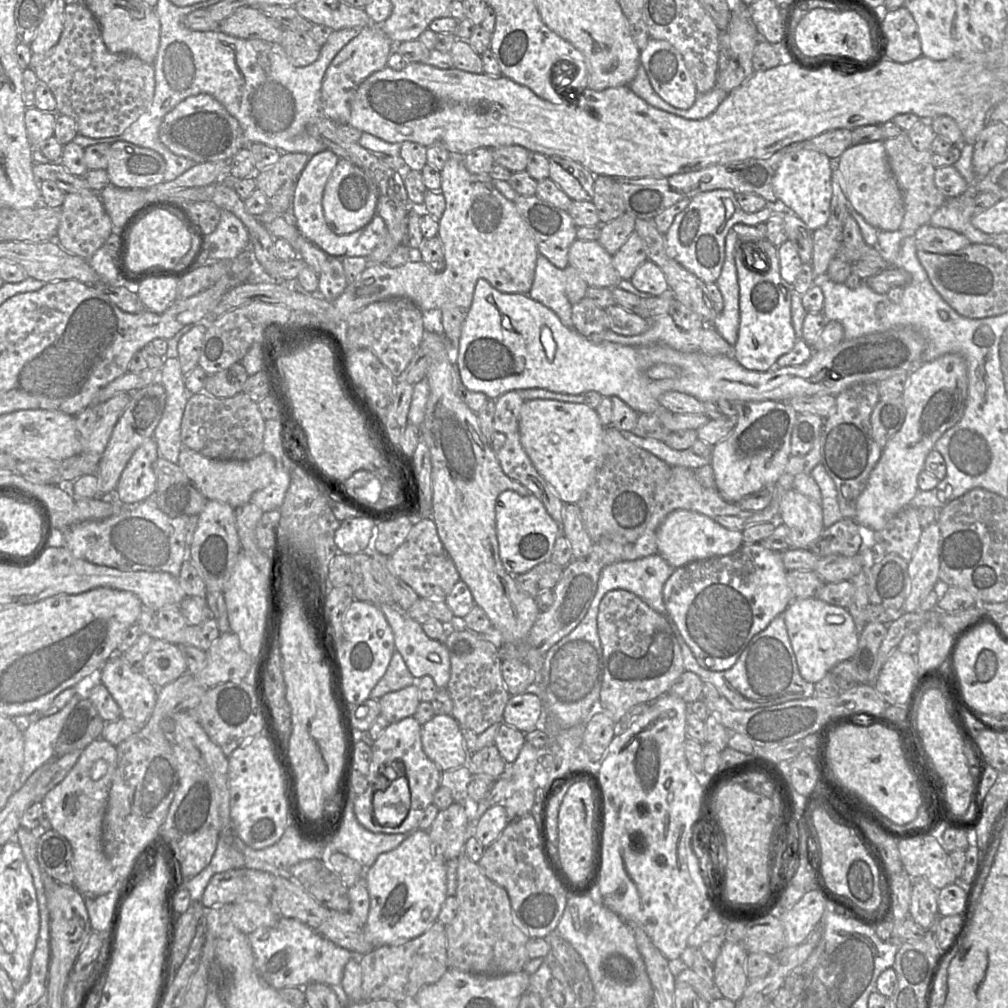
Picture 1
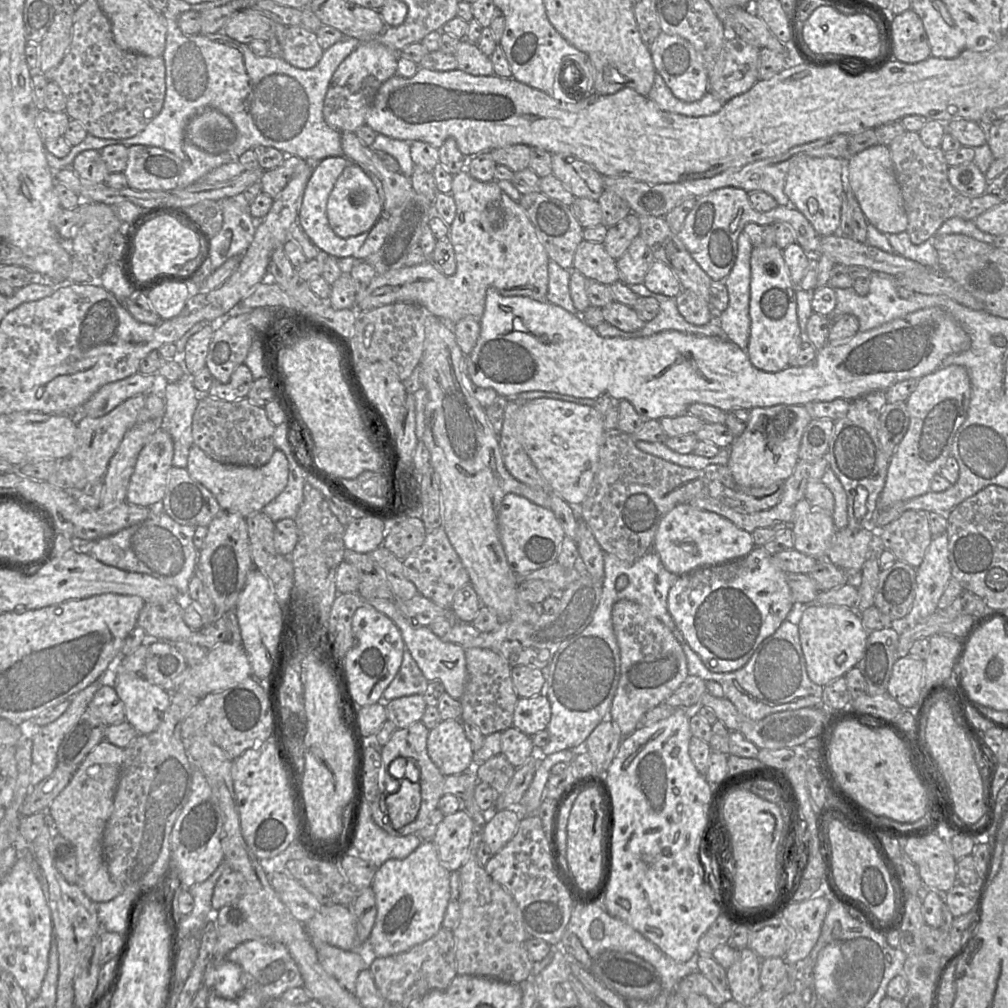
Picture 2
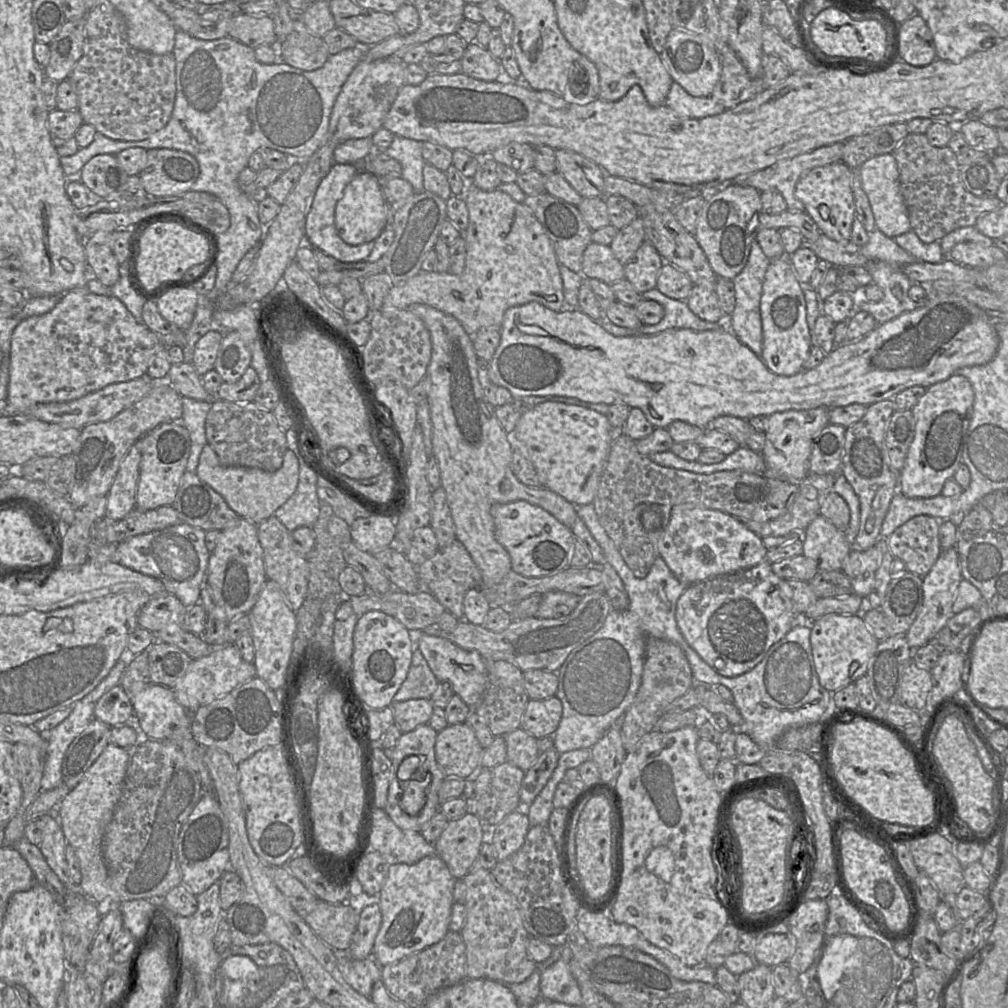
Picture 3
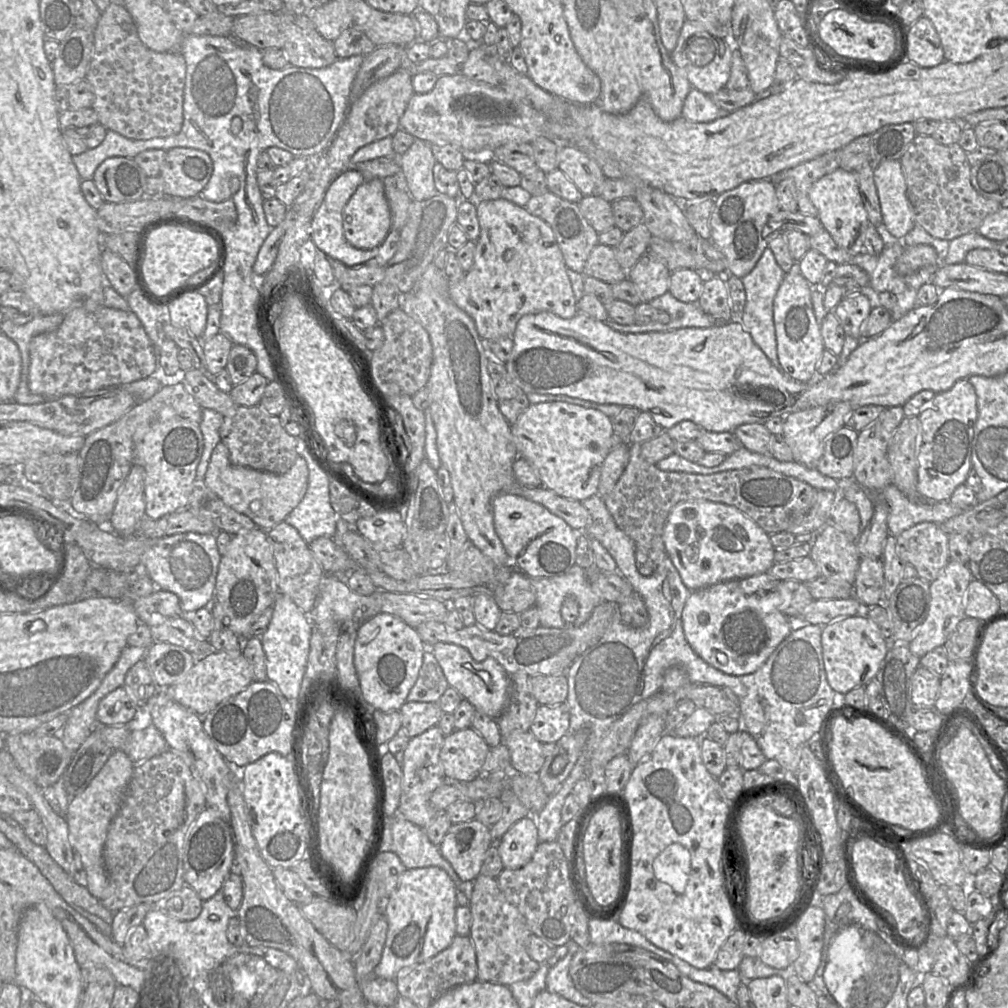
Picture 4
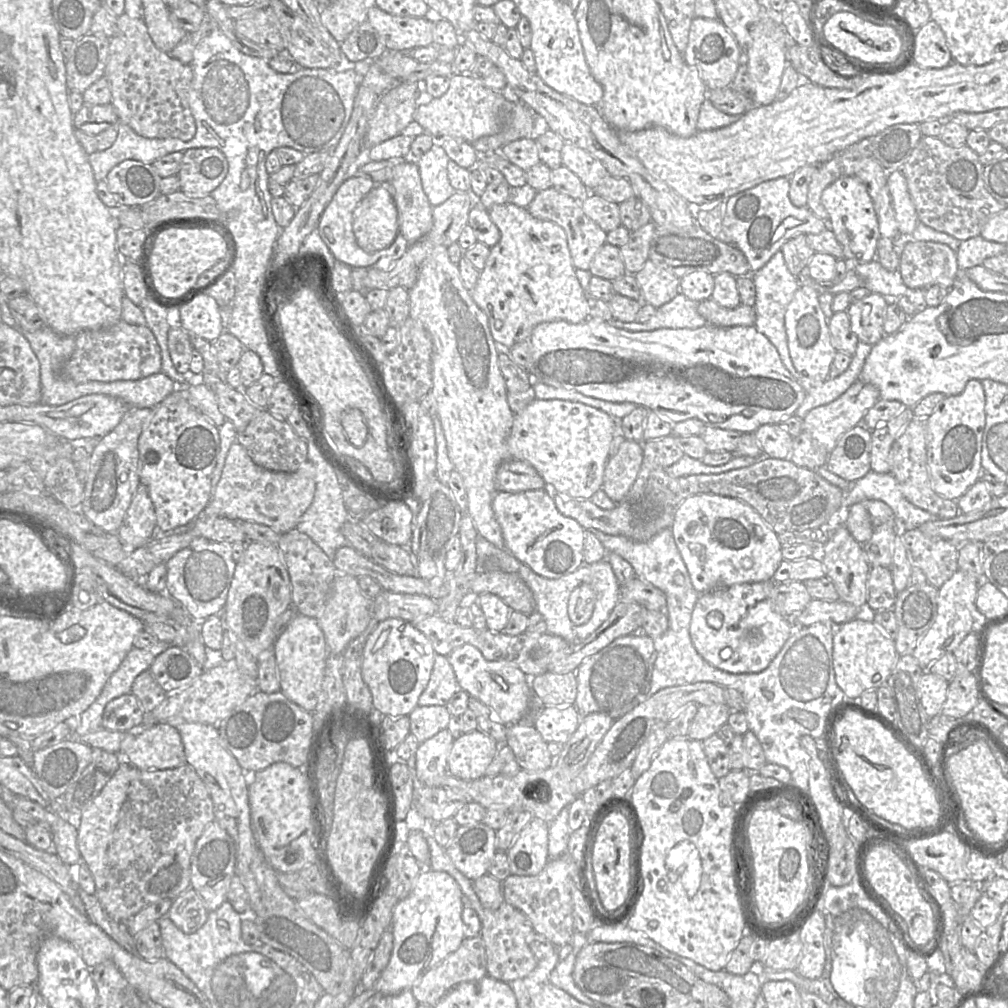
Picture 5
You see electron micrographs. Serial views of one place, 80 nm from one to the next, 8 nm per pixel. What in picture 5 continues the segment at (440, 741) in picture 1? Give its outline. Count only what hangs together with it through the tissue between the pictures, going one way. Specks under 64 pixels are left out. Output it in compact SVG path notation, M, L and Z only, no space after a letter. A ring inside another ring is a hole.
M480 730L461 734L454 739L448 755L447 772L462 780L476 780L485 776L500 745L504 744L498 744Z

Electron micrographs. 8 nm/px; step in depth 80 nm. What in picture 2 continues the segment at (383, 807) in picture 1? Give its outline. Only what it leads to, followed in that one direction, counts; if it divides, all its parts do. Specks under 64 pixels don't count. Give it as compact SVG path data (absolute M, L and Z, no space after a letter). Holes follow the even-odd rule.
M401 779L398 789L385 799L386 812L393 827L411 822L419 812L421 801L419 782Z

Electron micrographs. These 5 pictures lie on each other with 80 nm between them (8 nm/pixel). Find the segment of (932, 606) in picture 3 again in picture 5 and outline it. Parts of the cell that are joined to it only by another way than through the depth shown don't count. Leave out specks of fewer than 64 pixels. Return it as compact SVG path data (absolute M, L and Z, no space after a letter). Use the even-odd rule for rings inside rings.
M958 570L938 589L936 620L912 654L922 668L927 670L945 654L953 653L968 634L975 633L976 636L979 624L985 618L976 606L978 588L979 583L972 575Z

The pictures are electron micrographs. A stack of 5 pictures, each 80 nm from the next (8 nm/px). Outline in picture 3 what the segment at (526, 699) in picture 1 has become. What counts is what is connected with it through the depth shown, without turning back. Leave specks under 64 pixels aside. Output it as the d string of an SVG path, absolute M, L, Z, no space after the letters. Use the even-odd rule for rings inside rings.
M557 697L528 701L520 728L536 739L552 736L562 717L562 703Z

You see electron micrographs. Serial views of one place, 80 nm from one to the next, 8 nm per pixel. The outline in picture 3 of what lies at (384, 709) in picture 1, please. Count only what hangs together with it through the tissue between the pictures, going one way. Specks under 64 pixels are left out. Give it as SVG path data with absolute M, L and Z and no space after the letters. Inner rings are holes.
M411 699L393 702L390 705L394 723L403 732L410 732L419 725L428 724L433 712L433 705L427 699Z

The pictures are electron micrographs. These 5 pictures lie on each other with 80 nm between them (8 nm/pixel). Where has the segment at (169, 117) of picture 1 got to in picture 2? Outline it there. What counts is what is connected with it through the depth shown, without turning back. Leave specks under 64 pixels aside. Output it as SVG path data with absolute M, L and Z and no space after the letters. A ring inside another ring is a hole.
M206 108L189 120L185 136L201 150L220 154L229 150L235 142L237 129L226 115L216 109Z

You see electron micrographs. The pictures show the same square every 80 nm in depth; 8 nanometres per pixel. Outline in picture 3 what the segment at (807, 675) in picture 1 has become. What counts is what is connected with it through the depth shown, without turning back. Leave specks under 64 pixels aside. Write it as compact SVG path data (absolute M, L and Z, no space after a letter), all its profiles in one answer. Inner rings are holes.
M827 614L813 620L810 645L821 686L833 693L854 683L865 674L878 643L862 614Z

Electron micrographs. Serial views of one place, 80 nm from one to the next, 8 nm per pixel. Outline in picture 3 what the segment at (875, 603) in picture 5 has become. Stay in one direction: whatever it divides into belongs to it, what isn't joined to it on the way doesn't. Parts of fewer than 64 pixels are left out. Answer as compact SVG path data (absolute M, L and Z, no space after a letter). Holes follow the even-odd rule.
M875 546L868 550L852 548L845 558L841 570L848 577L853 593L866 598L875 586L875 573L879 565L879 550Z

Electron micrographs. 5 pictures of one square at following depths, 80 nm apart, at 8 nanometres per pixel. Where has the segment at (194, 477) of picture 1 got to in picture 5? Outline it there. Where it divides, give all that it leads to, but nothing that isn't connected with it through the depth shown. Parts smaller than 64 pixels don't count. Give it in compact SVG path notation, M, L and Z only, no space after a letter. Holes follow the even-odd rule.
M234 443L228 448L220 479L203 515L253 521L284 534L297 527L313 502L315 490L316 469L310 461L295 472L275 472L255 464L246 449Z

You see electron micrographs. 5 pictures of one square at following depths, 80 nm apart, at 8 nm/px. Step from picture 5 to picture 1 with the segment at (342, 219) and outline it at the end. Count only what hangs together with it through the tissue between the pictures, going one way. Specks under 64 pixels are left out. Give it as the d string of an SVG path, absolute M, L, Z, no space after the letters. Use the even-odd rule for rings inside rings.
M329 149L310 156L305 168L296 180L291 206L291 220L294 221L295 226L306 239L321 248L329 256L337 258L345 256L368 257L388 235L385 222L379 215L376 214L364 228L344 235L334 233L325 220L322 206L323 193L325 185L339 159Z

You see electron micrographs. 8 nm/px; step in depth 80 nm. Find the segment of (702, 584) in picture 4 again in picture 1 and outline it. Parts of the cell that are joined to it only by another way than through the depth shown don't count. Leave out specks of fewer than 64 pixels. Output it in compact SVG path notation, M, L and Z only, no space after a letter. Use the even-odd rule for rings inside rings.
M684 509L675 510L664 518L656 532L656 543L657 554L675 569L692 562L730 555L744 545L741 531L729 530L706 515Z

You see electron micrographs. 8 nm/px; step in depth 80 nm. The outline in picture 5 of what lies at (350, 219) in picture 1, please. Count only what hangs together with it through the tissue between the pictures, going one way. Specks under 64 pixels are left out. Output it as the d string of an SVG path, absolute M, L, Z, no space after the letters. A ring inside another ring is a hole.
M389 186L373 188L353 211L353 232L358 246L367 253L387 249L399 235L398 212Z

